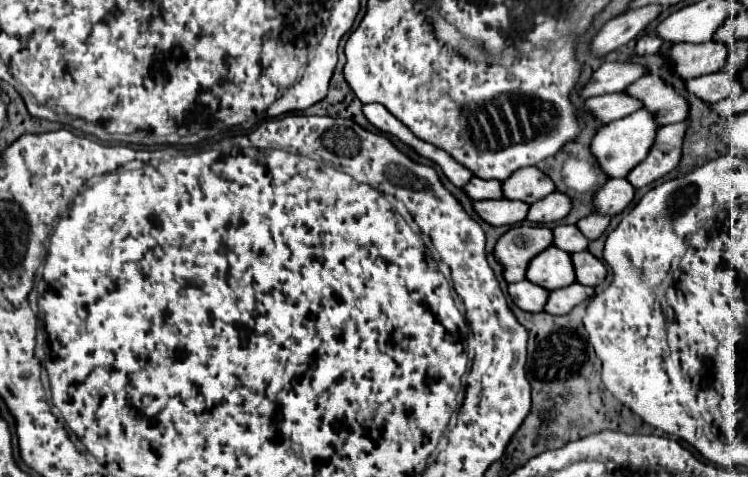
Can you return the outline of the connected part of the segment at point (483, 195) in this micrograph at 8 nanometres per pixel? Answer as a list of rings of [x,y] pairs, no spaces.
[[[473,176],[465,186],[465,194],[471,200],[497,200],[501,198],[501,182],[499,180],[481,180]]]

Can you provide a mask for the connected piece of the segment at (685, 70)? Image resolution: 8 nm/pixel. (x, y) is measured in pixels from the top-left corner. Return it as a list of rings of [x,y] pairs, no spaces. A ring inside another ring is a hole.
[[[715,40],[705,44],[673,44],[669,48],[669,60],[675,76],[689,80],[721,70],[721,64],[725,64],[729,52],[731,50],[727,46]]]

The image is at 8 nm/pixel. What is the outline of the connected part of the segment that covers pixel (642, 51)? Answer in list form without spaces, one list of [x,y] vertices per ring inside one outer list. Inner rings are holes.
[[[645,34],[641,40],[637,40],[635,44],[635,54],[637,56],[645,56],[645,54],[657,54],[659,48],[661,48],[661,40],[657,40],[657,36],[651,36],[651,34]]]

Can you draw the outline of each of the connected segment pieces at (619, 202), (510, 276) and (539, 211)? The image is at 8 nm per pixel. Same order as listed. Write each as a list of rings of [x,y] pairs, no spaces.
[[[611,178],[607,180],[595,194],[593,194],[593,206],[597,214],[615,216],[623,212],[631,200],[633,200],[635,188],[625,178]]]
[[[515,226],[495,244],[495,260],[503,266],[507,284],[525,280],[525,270],[539,252],[553,244],[553,232],[545,226]]]
[[[553,192],[529,206],[527,220],[537,222],[537,224],[557,222],[557,220],[565,218],[569,214],[569,210],[571,210],[571,200],[561,192]]]

